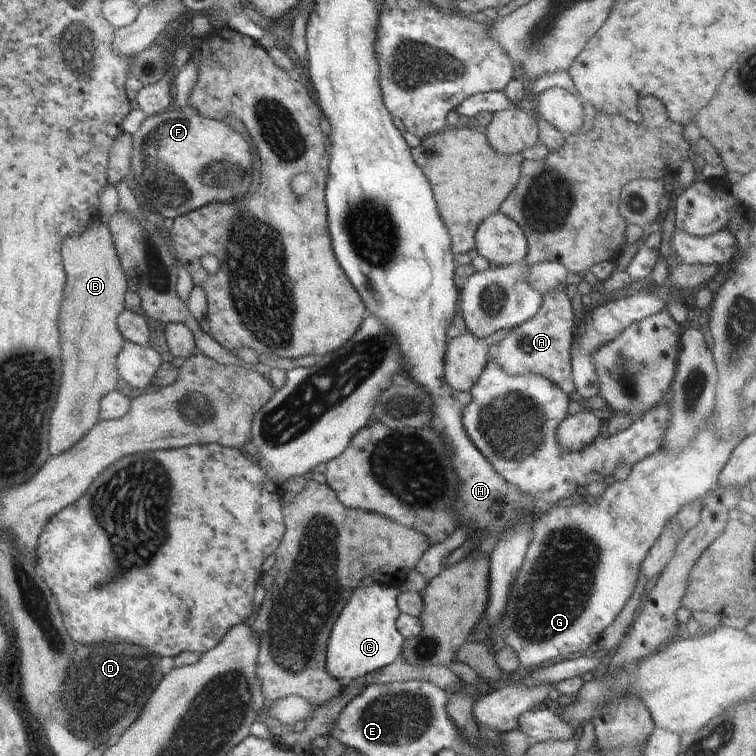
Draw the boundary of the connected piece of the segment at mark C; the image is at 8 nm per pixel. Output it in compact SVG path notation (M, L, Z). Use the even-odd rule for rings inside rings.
M374 583L368 587L358 587L352 591L346 606L333 624L327 641L325 669L339 680L342 688L352 680L368 673L374 673L393 663L401 656L405 638L396 628L396 619L400 614L397 596L400 590L395 587Z

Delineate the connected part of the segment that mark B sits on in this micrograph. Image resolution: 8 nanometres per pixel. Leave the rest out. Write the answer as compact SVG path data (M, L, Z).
M100 217L93 219L88 231L68 237L62 242L62 264L66 270L66 288L60 306L60 336L62 336L62 386L56 401L56 408L50 420L50 456L67 451L76 444L100 420L99 402L101 398L116 390L120 380L117 356L125 339L117 325L117 316L125 309L127 280L121 269L109 228L102 224Z

